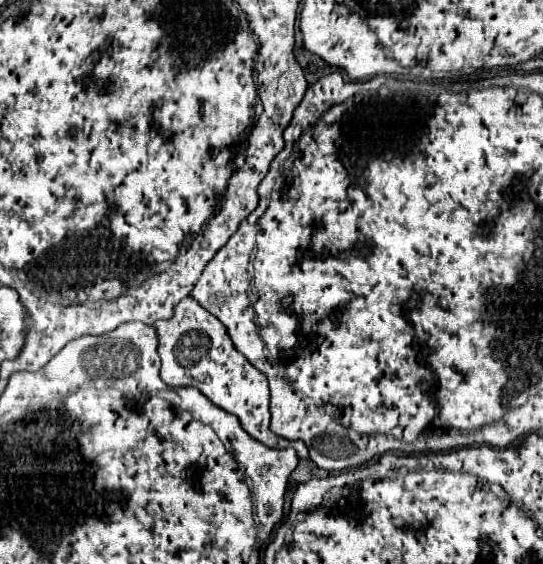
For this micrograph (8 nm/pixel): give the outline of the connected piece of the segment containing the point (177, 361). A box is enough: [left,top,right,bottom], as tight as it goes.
[155,296,307,458]

